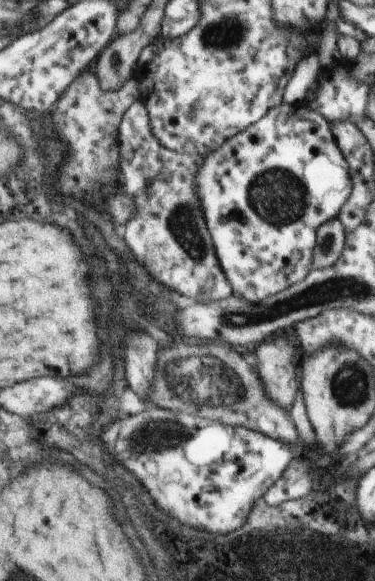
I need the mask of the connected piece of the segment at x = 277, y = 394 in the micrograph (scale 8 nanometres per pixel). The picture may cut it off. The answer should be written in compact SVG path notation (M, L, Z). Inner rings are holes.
M282 333L271 336L271 341L252 348L255 355L254 370L258 375L266 398L289 411L298 388L298 358L300 351Z

